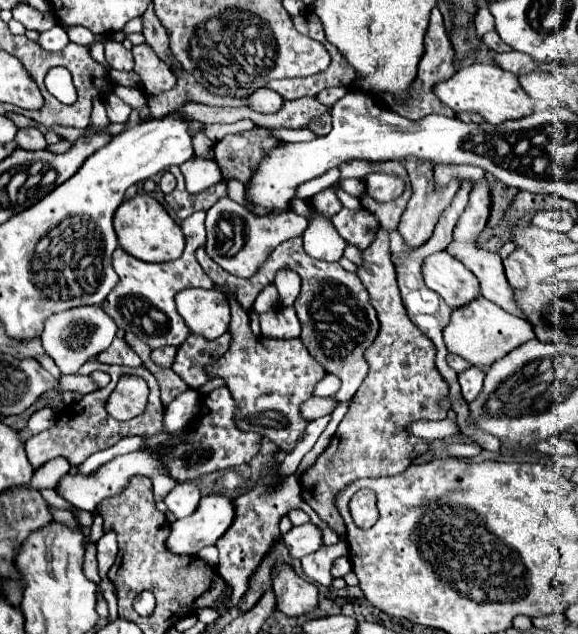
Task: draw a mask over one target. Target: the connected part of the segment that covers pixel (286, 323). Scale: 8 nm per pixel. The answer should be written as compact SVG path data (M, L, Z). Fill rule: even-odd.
M281 306L263 312L259 316L261 322L261 334L267 338L299 338L301 324L295 314L293 306Z

